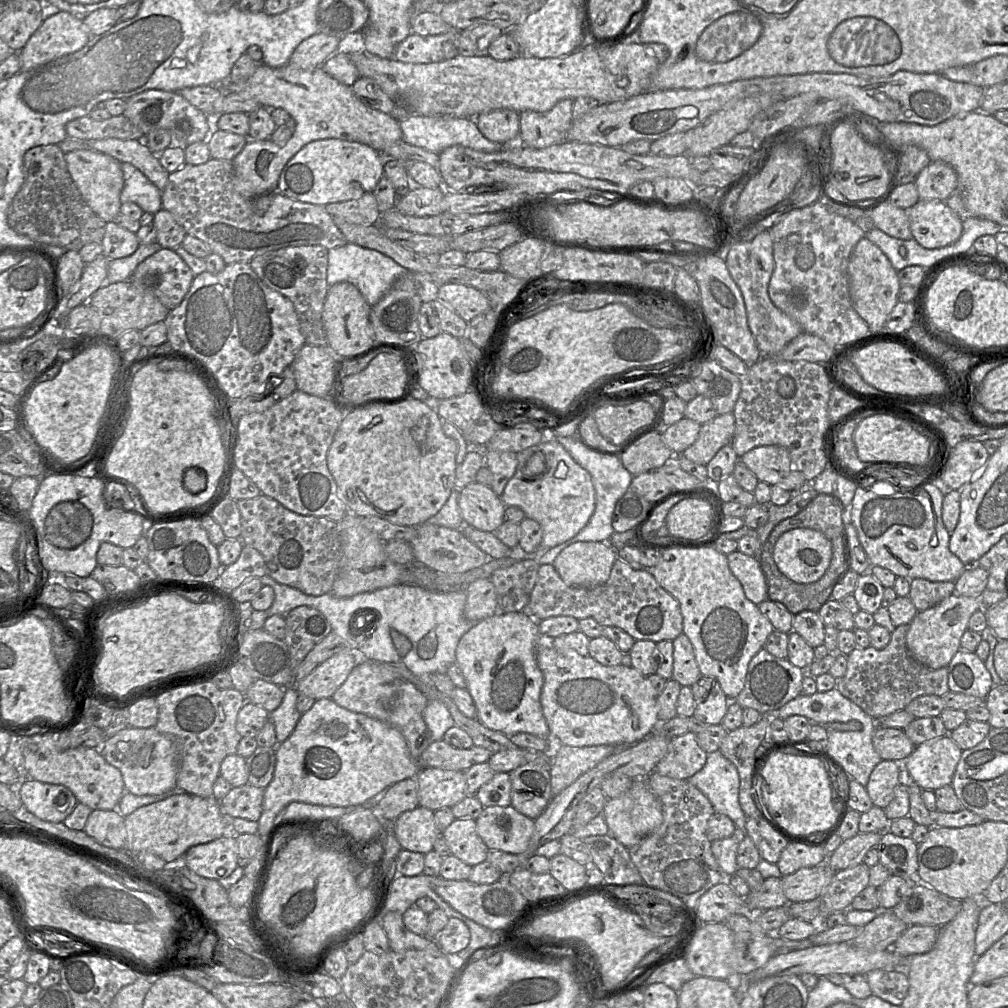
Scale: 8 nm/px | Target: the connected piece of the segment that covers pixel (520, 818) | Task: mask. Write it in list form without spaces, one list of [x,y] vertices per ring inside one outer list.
[[[511,805],[486,807],[476,822],[477,832],[490,850],[515,855],[527,850],[535,830],[535,820]]]

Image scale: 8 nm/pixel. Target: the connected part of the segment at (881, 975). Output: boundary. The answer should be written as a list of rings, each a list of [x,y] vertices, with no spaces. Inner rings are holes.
[[[872,970],[864,975],[872,994],[890,1004],[901,1006],[909,990],[905,970]]]

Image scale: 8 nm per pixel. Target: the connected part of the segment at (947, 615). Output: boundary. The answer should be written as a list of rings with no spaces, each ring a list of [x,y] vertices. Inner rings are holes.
[[[952,594],[938,604],[918,612],[909,624],[906,634],[909,653],[930,669],[947,667],[953,656],[961,649],[961,637],[968,629],[971,615],[978,609],[981,609],[981,596],[974,598]]]

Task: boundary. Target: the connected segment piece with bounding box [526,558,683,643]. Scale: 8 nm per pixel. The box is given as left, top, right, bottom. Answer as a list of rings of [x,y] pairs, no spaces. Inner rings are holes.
[[[620,558],[614,562],[607,582],[595,588],[568,585],[553,564],[540,565],[526,608],[528,616],[536,621],[553,616],[572,616],[578,620],[593,618],[602,626],[619,627],[635,640],[673,641],[683,633],[678,600],[659,585],[649,569],[635,570]]]

